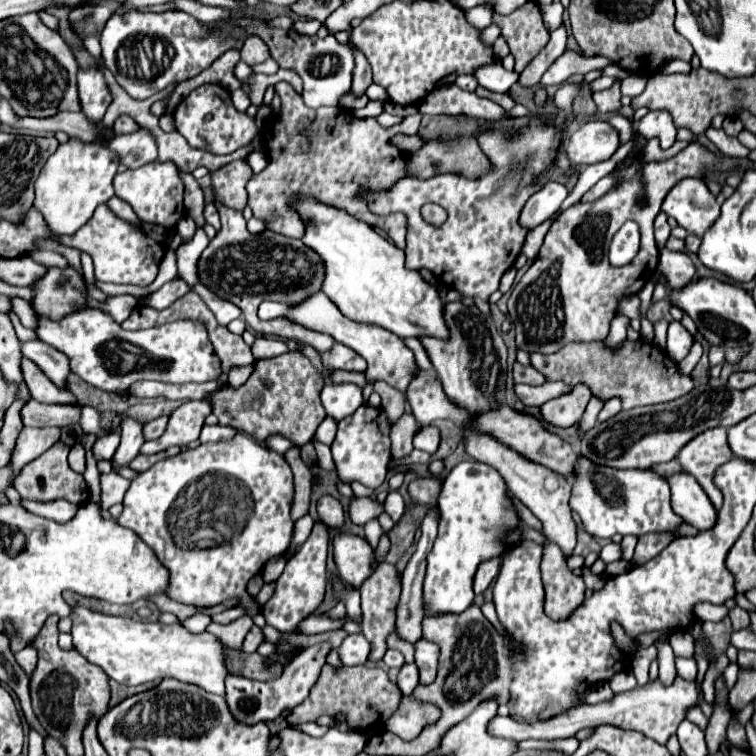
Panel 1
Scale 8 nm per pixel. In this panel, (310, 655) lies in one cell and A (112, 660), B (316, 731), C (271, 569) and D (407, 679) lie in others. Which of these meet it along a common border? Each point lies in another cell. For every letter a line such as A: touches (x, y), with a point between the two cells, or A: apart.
A: touches (224, 685)
B: apart
C: apart
D: apart

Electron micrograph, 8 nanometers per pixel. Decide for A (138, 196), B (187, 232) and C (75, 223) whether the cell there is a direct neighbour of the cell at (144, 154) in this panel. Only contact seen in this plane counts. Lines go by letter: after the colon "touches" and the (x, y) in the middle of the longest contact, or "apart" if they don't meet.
A: touches (143, 165)
B: apart
C: touches (115, 152)

